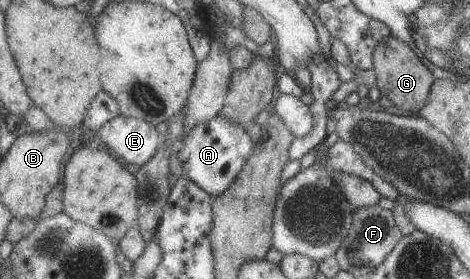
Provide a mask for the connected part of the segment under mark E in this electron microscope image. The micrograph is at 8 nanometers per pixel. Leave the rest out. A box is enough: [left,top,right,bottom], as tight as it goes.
[95,114,161,167]

